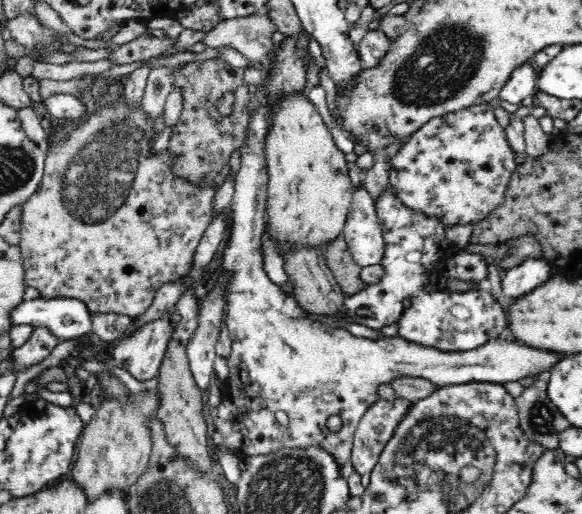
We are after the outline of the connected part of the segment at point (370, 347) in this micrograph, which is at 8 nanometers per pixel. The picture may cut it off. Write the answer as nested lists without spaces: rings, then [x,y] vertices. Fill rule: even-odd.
[[[258,109],[249,119],[245,144],[242,148],[242,168],[235,175],[235,192],[228,216],[232,219],[231,238],[224,250],[223,270],[231,270],[227,288],[227,307],[224,324],[227,326],[231,344],[231,355],[227,358],[229,376],[222,387],[222,397],[218,405],[211,410],[214,418],[215,432],[212,436],[215,444],[223,444],[239,458],[266,454],[270,450],[282,449],[284,446],[321,446],[329,452],[338,463],[345,466],[351,458],[353,436],[362,415],[368,406],[378,400],[378,386],[390,383],[400,374],[424,378],[438,388],[446,385],[466,385],[474,383],[505,384],[516,382],[526,377],[542,374],[547,376],[551,368],[560,360],[559,352],[542,350],[528,346],[520,341],[506,340],[501,336],[490,338],[488,342],[464,352],[444,352],[437,348],[410,342],[402,337],[383,337],[369,339],[353,336],[346,328],[330,327],[313,322],[304,317],[304,310],[296,303],[291,294],[285,293],[264,273],[262,266],[261,239],[267,212],[267,183],[265,137],[269,132],[269,110]],[[332,414],[341,418],[341,427],[333,432],[328,429],[326,421]]]

